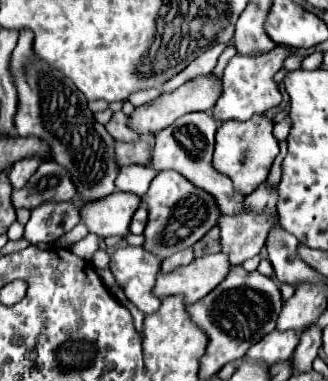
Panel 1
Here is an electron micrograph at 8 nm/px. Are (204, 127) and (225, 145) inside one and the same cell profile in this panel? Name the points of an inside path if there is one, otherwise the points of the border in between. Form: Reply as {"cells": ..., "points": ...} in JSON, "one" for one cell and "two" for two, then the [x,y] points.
{"cells":"two","points":[[220,124],[215,135],[212,164],[218,172],[230,177],[234,192],[241,193],[245,197]]}

